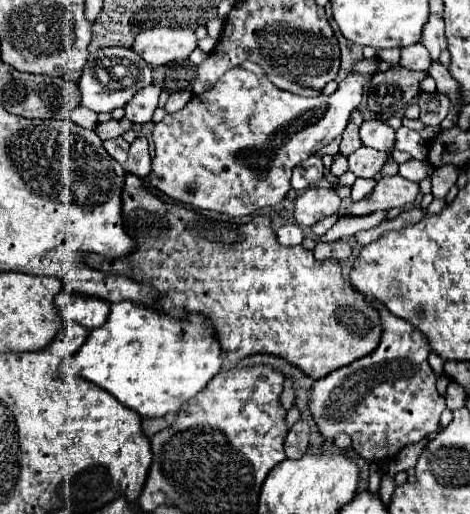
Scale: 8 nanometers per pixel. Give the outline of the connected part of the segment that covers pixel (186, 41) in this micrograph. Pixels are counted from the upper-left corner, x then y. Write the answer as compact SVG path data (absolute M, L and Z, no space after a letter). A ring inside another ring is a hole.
M153 27L139 33L133 43L133 51L137 51L137 55L141 55L151 67L187 59L195 47L197 47L195 33L183 27L177 29Z

